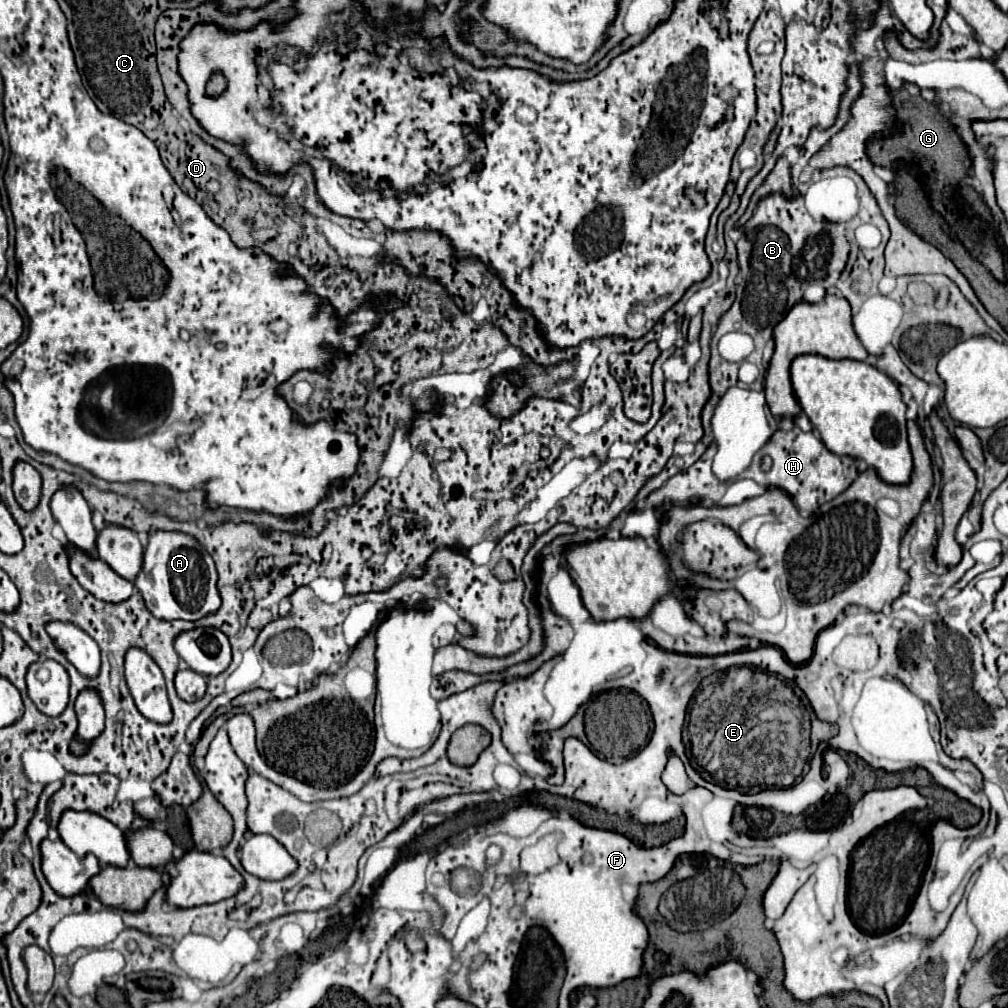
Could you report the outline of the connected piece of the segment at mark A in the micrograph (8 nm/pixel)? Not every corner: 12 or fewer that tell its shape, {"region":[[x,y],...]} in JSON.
{"region":[[155,531],[135,579],[151,615],[221,607],[215,563],[185,533]]}

